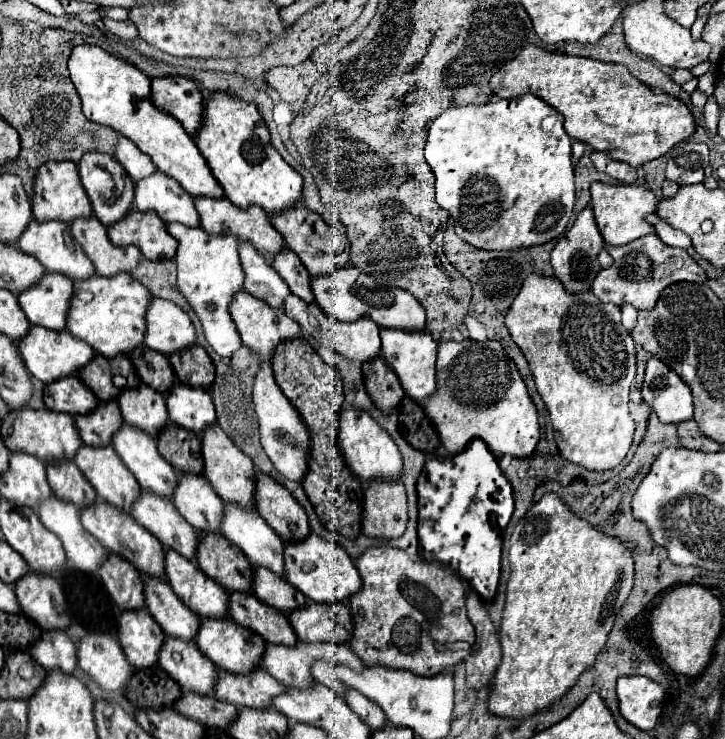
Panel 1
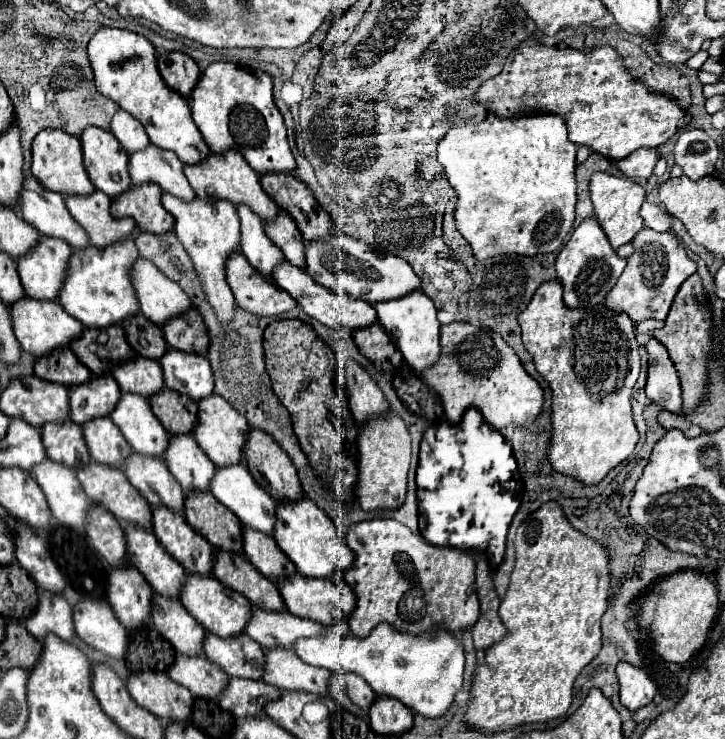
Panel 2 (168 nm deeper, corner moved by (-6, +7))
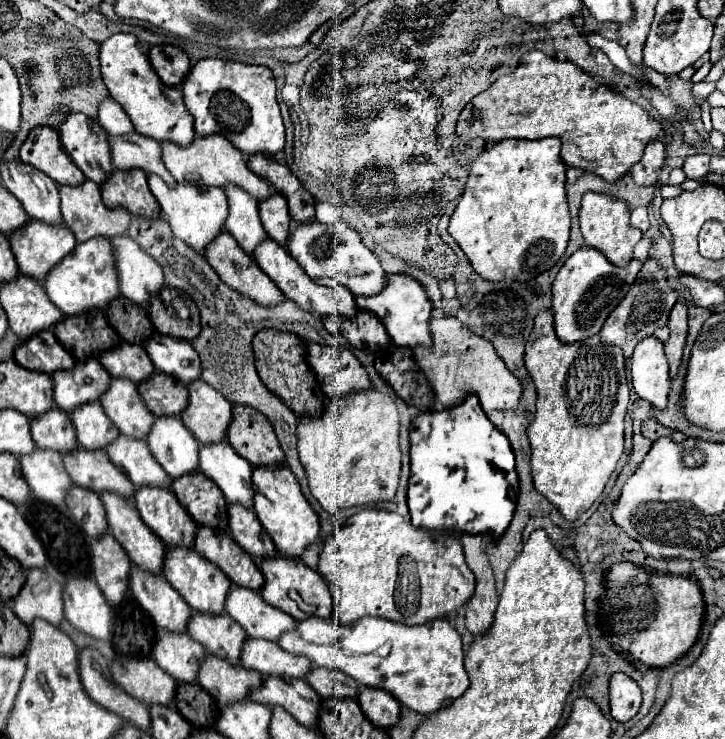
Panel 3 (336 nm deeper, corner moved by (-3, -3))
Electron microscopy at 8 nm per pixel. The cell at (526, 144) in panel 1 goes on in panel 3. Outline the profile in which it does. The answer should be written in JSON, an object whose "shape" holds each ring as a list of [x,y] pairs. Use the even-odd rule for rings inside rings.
{"shape":[[[543,138],[543,140],[499,140],[499,142],[493,142],[493,144],[487,144],[485,150],[471,160],[471,168],[469,168],[469,176],[467,176],[467,182],[465,182],[465,188],[463,188],[461,202],[457,204],[455,212],[451,214],[449,234],[461,246],[461,250],[467,254],[473,270],[481,278],[485,278],[485,280],[513,278],[513,280],[527,282],[527,280],[539,276],[541,272],[549,270],[563,256],[563,252],[567,248],[567,240],[569,240],[569,206],[567,206],[567,196],[565,196],[565,172],[567,172],[567,166],[563,164],[559,152],[561,152],[561,140],[559,138]]]}

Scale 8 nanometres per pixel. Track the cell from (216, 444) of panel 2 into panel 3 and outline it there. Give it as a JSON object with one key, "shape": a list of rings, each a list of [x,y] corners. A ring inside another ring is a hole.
{"shape":[[[197,380],[189,388],[189,406],[181,414],[181,420],[199,444],[219,444],[227,440],[227,430],[233,420],[233,404],[219,396],[209,384]]]}

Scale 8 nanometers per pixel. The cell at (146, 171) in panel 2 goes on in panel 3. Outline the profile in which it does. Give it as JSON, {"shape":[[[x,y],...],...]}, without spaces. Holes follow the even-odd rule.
{"shape":[[[133,132],[131,136],[119,136],[109,138],[111,140],[111,158],[115,160],[115,170],[131,172],[135,168],[157,174],[165,180],[169,188],[175,188],[173,176],[167,172],[163,160],[161,160],[161,144],[155,140],[147,140],[145,136],[139,136]]]}

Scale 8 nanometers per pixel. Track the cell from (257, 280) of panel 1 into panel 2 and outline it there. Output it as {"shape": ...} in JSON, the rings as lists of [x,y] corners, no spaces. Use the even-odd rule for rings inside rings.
{"shape":[[[236,206],[240,216],[240,250],[248,262],[262,274],[270,276],[274,268],[284,260],[282,250],[270,242],[264,232],[264,222],[248,206]]]}

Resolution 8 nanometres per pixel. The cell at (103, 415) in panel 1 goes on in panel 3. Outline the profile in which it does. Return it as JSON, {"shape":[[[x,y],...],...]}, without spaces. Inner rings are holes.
{"shape":[[[99,360],[91,364],[75,364],[75,372],[57,372],[55,380],[55,406],[67,414],[75,408],[99,402],[101,394],[107,392],[111,384],[111,376],[101,368]]]}

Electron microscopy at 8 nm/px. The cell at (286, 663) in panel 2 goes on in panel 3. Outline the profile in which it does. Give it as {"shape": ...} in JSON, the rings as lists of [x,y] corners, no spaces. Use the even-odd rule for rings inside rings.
{"shape":[[[247,640],[243,644],[241,664],[247,670],[259,672],[263,678],[279,676],[279,678],[299,678],[305,680],[311,672],[309,660],[299,660],[299,656],[287,656],[279,644],[271,644],[265,640]]]}

